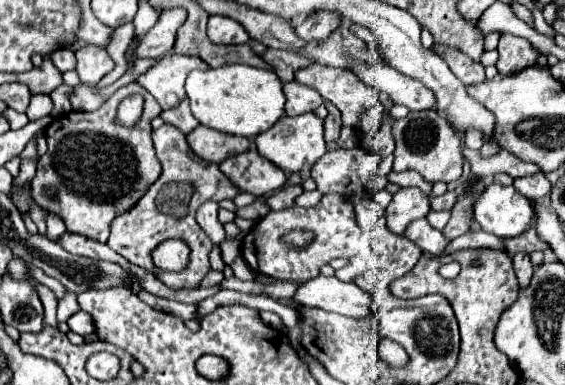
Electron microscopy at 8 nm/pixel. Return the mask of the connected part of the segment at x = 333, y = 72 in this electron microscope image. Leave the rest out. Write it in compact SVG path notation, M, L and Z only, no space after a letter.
M312 64L294 72L294 78L306 86L316 88L324 100L332 102L342 112L344 126L356 126L360 114L368 108L372 88L362 84L352 72L332 66Z

